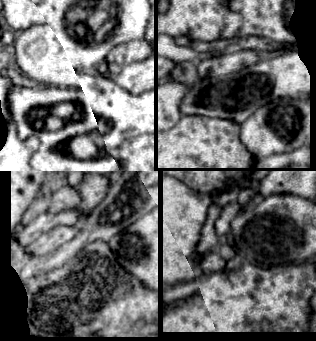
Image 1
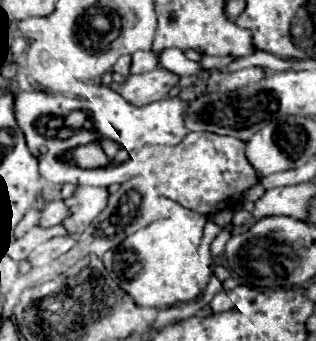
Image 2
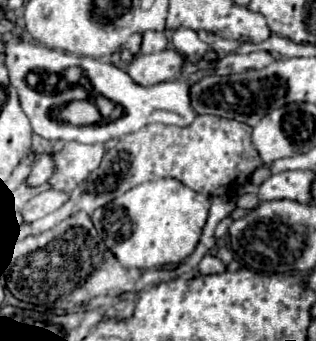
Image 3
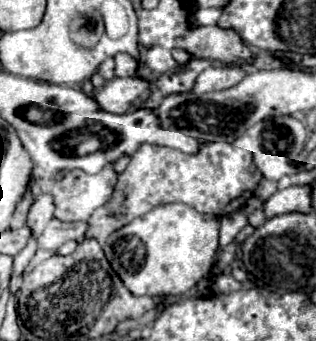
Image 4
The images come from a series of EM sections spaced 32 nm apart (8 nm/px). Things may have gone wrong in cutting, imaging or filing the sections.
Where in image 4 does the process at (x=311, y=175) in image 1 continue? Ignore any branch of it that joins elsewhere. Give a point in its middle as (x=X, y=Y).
(x=297, y=198)

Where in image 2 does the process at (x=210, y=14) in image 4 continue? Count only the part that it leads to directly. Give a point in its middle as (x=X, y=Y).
(x=234, y=8)

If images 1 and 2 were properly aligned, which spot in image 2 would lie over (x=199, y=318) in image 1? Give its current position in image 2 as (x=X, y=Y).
(x=196, y=338)

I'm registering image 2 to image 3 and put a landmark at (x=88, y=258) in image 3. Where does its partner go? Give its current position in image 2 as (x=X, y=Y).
(x=100, y=300)

